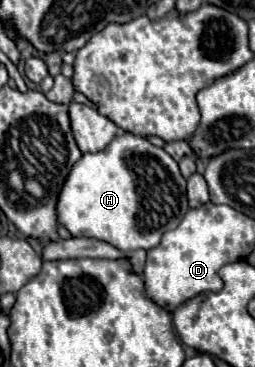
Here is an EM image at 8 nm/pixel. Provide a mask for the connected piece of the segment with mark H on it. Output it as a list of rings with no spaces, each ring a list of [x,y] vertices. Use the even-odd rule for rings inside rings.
[[[131,132],[117,134],[101,152],[83,154],[81,160],[73,164],[57,196],[57,220],[71,232],[71,236],[97,238],[113,244],[115,248],[121,248],[121,252],[155,248],[161,242],[161,236],[183,220],[187,210],[189,206],[185,196],[185,178],[181,176],[177,162],[163,148],[153,146],[145,138]]]

